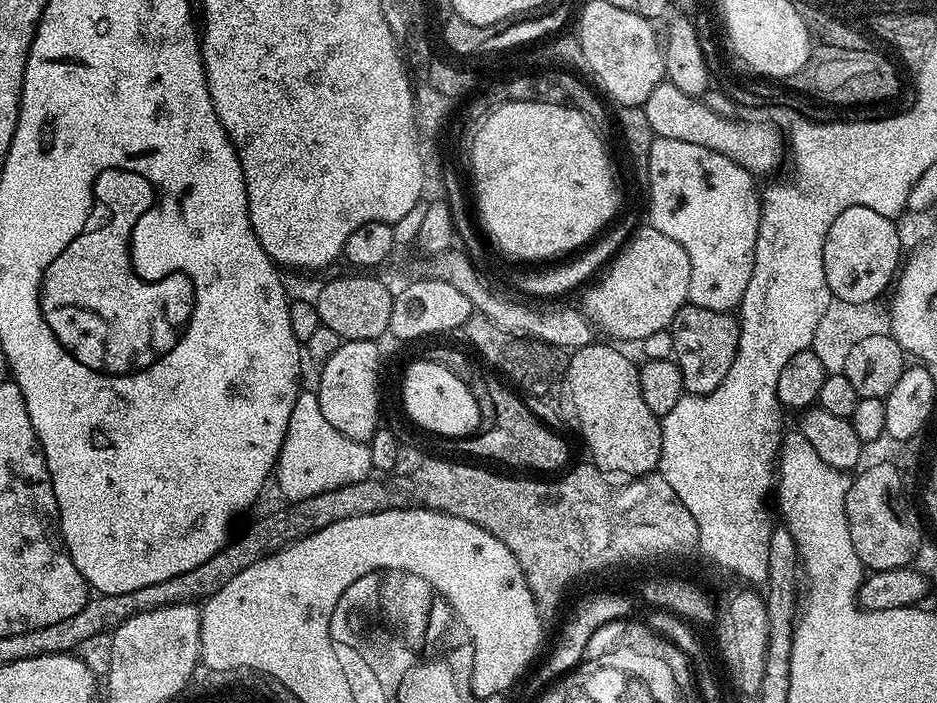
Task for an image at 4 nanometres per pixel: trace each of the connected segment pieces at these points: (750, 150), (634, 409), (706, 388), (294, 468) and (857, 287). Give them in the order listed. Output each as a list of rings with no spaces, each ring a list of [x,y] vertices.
[[[667,82],[654,86],[650,98],[643,104],[646,122],[650,122],[653,137],[675,138],[678,142],[694,142],[694,146],[706,146],[726,158],[730,158],[747,172],[772,172],[786,160],[786,140],[776,128],[759,124],[756,120],[740,120],[722,114],[714,114],[699,99],[682,94],[678,86]]]
[[[599,342],[577,348],[566,360],[566,396],[570,401],[570,408],[576,411],[576,420],[580,423],[584,444],[592,455],[589,456],[591,463],[601,472],[605,474],[621,472],[624,475],[621,477],[635,478],[657,471],[662,454],[661,417],[656,416],[654,410],[650,410],[650,406],[646,406],[646,401],[642,398],[637,361],[634,362],[626,353]]]
[[[687,303],[678,310],[672,320],[671,334],[674,338],[676,365],[682,370],[684,390],[690,396],[709,396],[726,378],[726,370],[736,357],[740,322],[732,312],[706,310]]]
[[[301,390],[294,402],[294,410],[290,410],[290,422],[286,426],[286,438],[282,442],[282,450],[276,459],[274,469],[277,484],[282,486],[282,491],[286,494],[288,501],[314,498],[318,494],[338,490],[347,484],[362,482],[369,479],[373,472],[367,443],[354,438],[346,438],[346,434],[342,434],[342,430],[334,430],[334,426],[330,426],[330,422],[323,416],[322,406],[318,406],[315,391]]]
[[[850,206],[841,210],[838,218],[834,218],[834,223],[826,234],[822,250],[822,266],[826,270],[828,288],[835,299],[855,304],[870,304],[879,301],[878,298],[884,291],[884,295],[889,291],[902,264],[900,232],[892,224],[895,224],[893,217],[878,214],[878,210],[870,210],[866,206]]]

